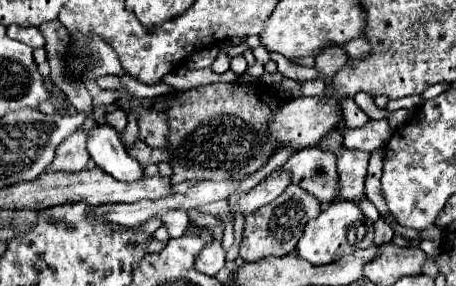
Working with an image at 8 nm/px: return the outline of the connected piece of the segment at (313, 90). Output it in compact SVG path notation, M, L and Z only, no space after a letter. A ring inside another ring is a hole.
M312 79L312 81L302 81L302 93L304 95L324 95L324 81L322 79Z

